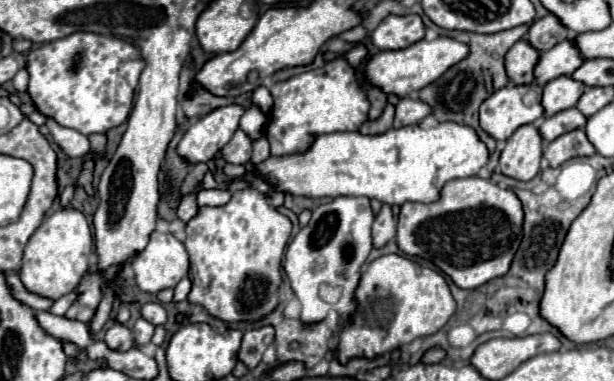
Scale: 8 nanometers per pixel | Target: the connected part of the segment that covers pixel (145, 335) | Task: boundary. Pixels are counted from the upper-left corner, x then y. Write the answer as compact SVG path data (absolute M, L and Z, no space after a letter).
M138 318L134 324L134 342L138 346L144 346L150 342L152 334L154 334L154 326L150 322L146 322L144 318Z

